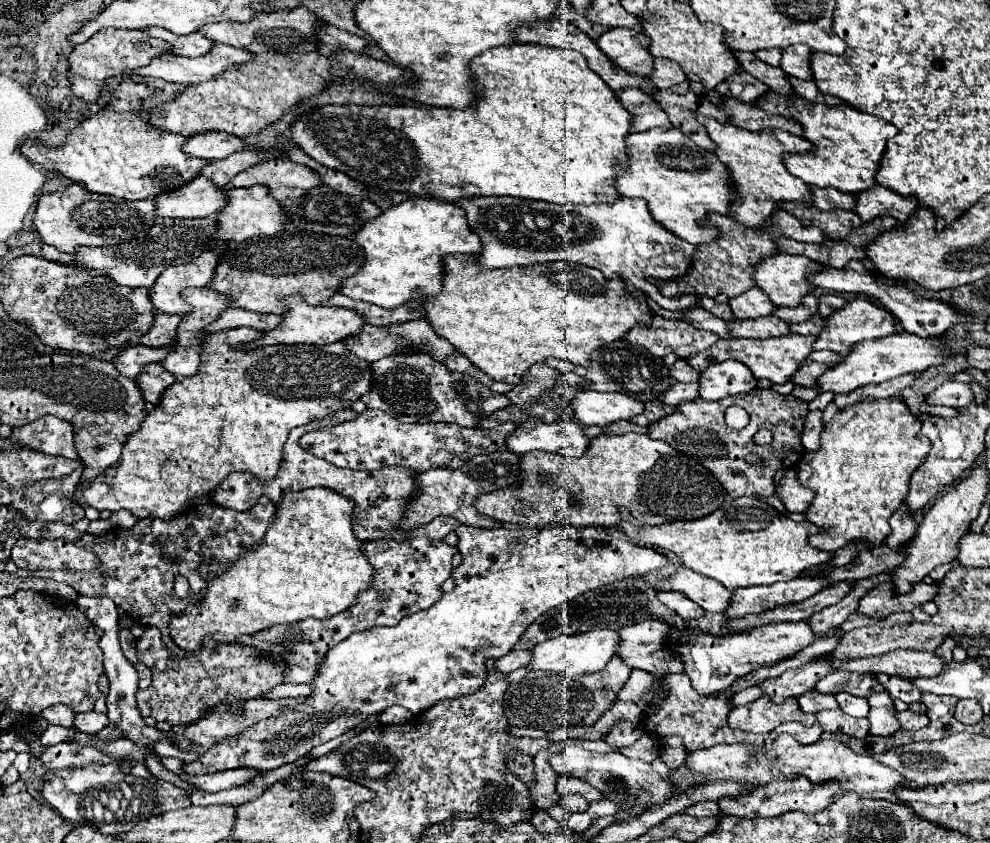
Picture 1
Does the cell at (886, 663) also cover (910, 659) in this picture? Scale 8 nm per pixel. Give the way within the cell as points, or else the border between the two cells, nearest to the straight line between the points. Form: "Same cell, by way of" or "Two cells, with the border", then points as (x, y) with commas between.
Same cell, by way of (887, 662)

